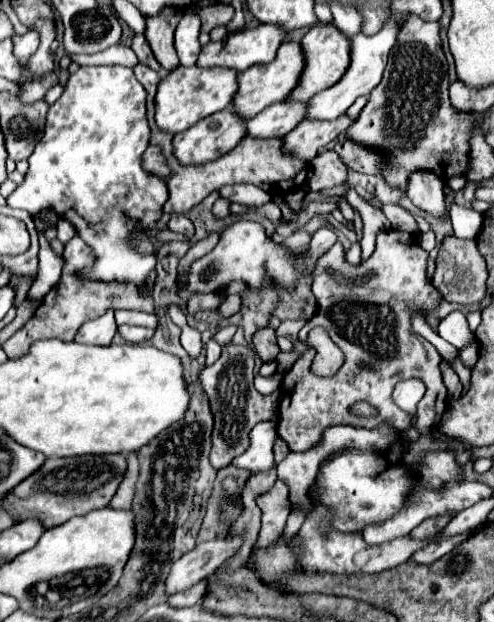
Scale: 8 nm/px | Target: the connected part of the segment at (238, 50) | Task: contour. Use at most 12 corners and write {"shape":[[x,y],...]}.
{"shape":[[260,24],[208,42],[196,64],[242,72],[268,64],[286,32]]}

